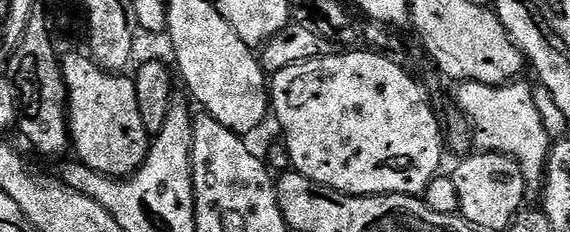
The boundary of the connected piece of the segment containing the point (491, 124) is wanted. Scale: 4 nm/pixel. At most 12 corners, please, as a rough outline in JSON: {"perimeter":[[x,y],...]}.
{"perimeter":[[463,81],[459,111],[481,152],[513,156],[529,189],[550,139],[528,84]]}

